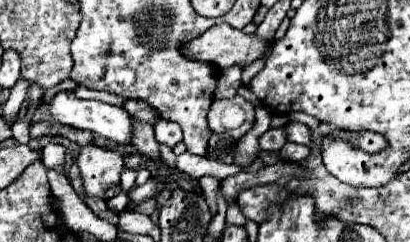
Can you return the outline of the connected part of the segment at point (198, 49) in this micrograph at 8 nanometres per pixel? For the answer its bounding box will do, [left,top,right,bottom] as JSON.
[182,23,272,69]

